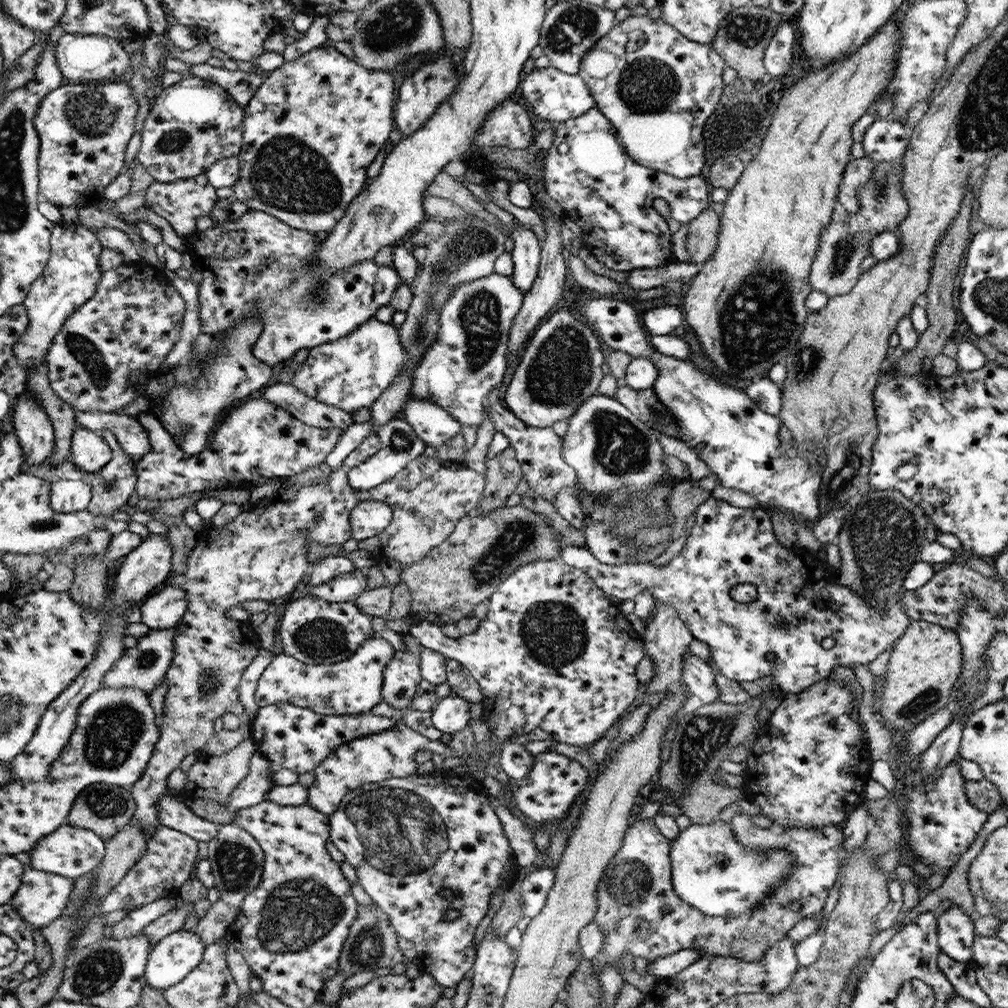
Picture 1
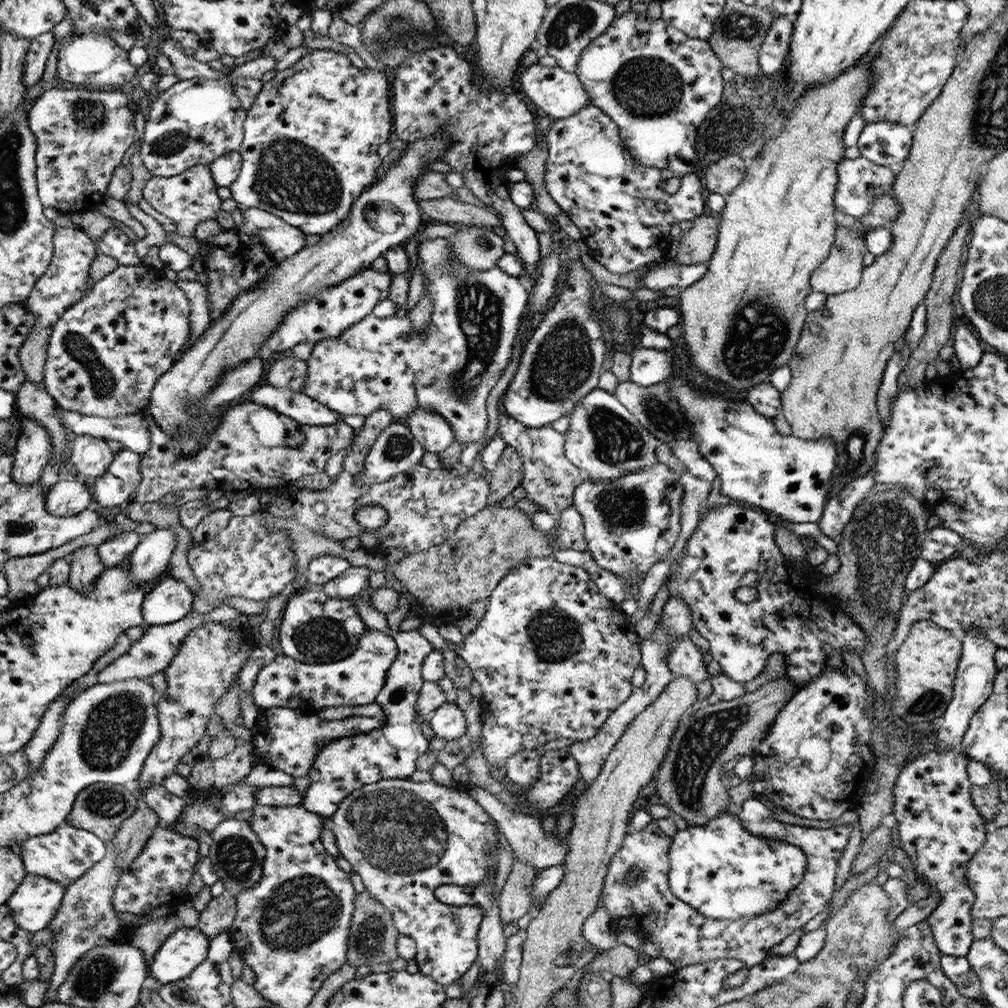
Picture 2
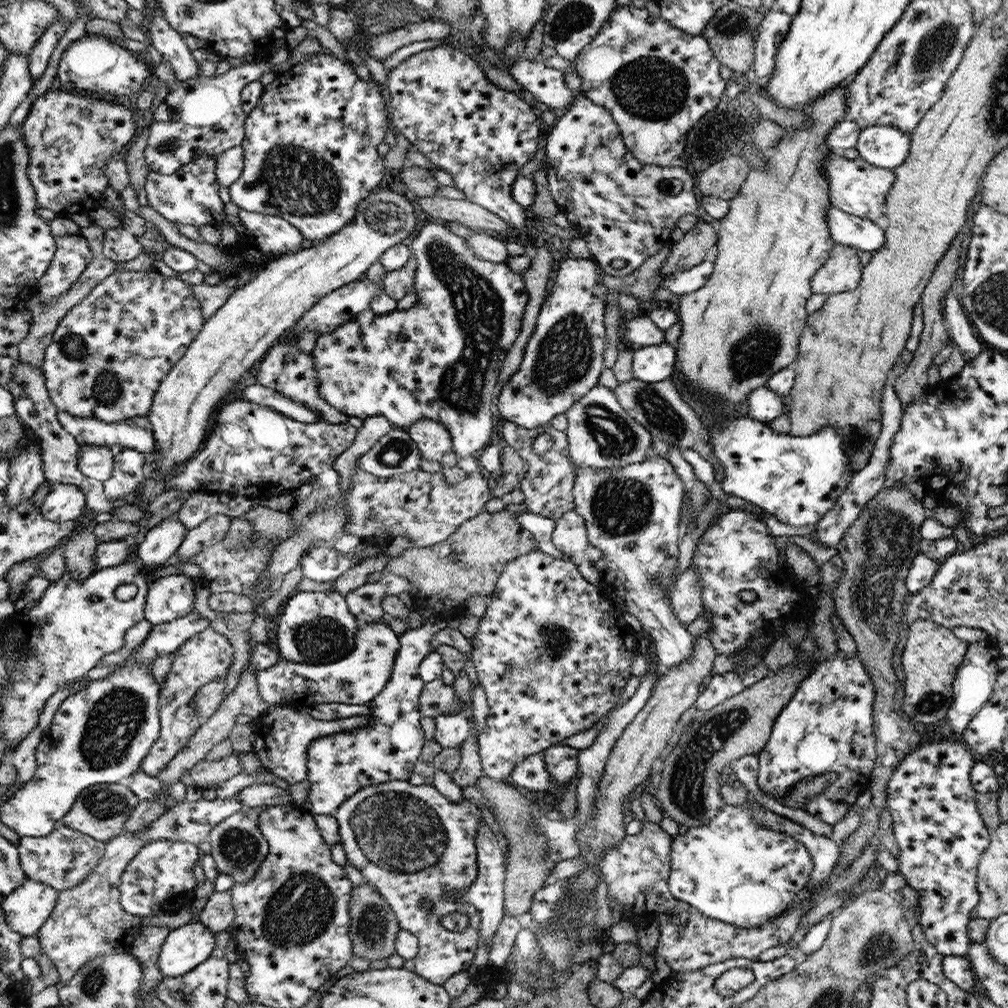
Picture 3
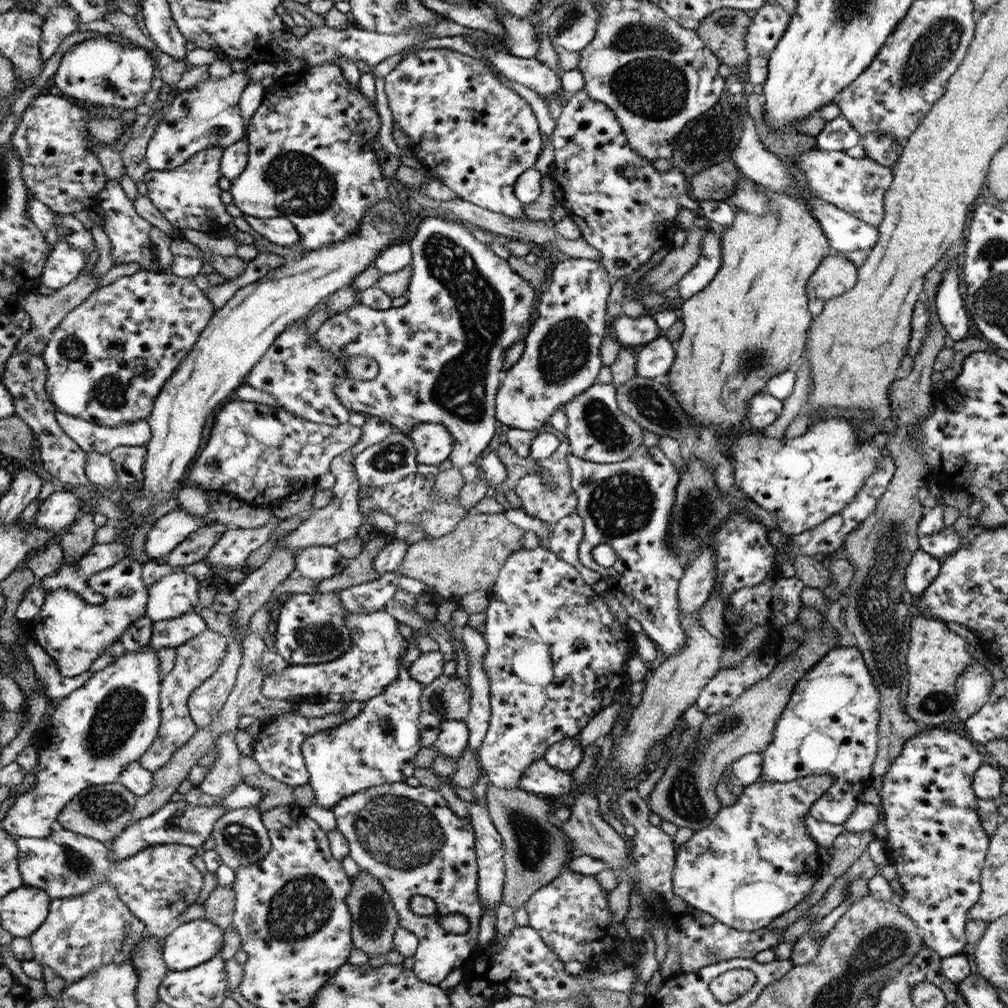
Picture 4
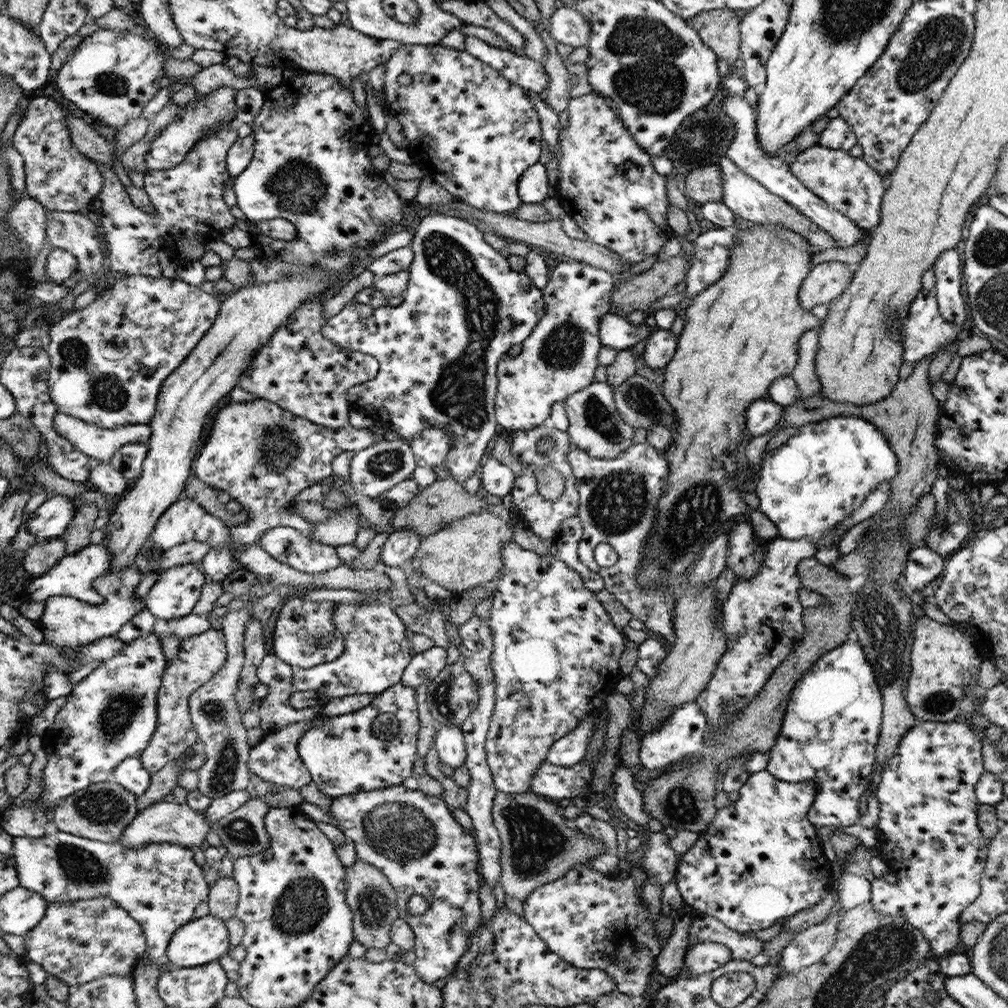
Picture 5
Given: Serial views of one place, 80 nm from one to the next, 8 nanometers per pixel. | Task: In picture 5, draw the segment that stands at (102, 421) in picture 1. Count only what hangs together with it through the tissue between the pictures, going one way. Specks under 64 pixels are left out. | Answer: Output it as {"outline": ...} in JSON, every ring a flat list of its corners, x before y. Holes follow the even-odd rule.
{"outline":[[57,412,55,430,62,438,74,443,87,457,110,461,114,453,130,443,148,444,151,438,150,424,122,425,113,429,99,427,84,419]]}

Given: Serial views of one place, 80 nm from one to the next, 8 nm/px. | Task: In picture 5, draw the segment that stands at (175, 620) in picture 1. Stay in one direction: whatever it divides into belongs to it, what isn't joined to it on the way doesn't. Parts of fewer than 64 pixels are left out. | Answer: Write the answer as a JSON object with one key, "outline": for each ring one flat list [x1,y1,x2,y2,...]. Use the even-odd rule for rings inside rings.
{"outline":[[200,563,188,564,162,571,155,586,150,588,146,602,146,609,156,619,163,619,168,622,171,619,178,619,192,613,194,606,200,599,202,587,206,583,206,575]]}

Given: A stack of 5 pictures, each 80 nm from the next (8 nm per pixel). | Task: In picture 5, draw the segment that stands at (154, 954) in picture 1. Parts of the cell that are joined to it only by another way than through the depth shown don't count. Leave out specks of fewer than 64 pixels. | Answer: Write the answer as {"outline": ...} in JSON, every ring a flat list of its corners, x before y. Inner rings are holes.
{"outline":[[209,914,177,930,168,946,166,961,173,968,193,969,226,955,228,946,226,921]]}

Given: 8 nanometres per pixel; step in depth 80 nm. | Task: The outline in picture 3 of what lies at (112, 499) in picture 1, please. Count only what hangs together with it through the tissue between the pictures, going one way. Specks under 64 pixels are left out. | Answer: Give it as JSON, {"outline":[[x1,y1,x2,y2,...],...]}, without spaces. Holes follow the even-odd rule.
{"outline":[[118,444,112,445,110,449,115,459,113,475,103,482,103,489,109,501,117,505,124,503,124,498,145,480,147,455]]}

